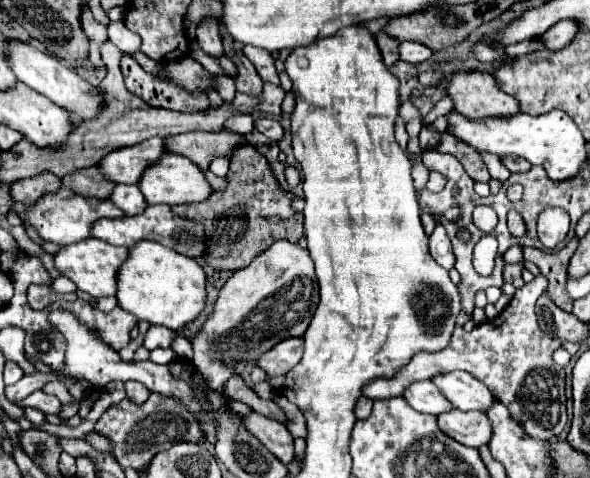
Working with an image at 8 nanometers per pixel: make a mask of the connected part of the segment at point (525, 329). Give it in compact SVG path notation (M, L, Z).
M538 275L532 283L526 283L516 291L508 307L494 319L476 325L472 331L464 331L462 327L454 329L450 345L440 351L418 351L408 365L404 365L390 379L374 379L364 389L362 395L370 399L390 399L398 397L406 385L422 379L430 379L436 373L448 371L468 371L478 381L488 385L492 395L502 401L512 419L524 427L526 433L534 439L552 439L562 433L566 427L566 395L564 395L564 379L566 373L552 361L552 351L560 347L558 341L546 337L538 327L538 319L534 313L536 299L544 293L548 281Z

